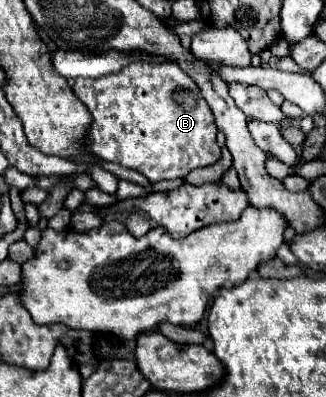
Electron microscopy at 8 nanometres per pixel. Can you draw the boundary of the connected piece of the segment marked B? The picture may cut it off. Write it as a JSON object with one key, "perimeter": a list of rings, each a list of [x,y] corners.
{"perimeter":[[[136,61],[136,63],[130,63],[128,67],[124,67],[122,71],[118,73],[110,73],[110,75],[102,75],[98,79],[76,79],[74,83],[74,93],[78,95],[78,99],[88,105],[92,117],[94,117],[94,123],[88,131],[88,137],[90,137],[90,151],[96,153],[100,159],[104,161],[110,161],[110,163],[120,163],[122,167],[128,167],[128,169],[134,169],[138,173],[142,173],[150,183],[156,183],[156,181],[164,181],[164,179],[180,179],[180,177],[186,177],[192,169],[200,169],[200,167],[208,167],[208,165],[214,165],[218,159],[220,159],[220,147],[216,145],[216,123],[214,123],[214,117],[212,117],[212,111],[208,107],[208,103],[202,99],[196,83],[180,69],[176,67],[174,63],[150,63],[150,61]]]}

